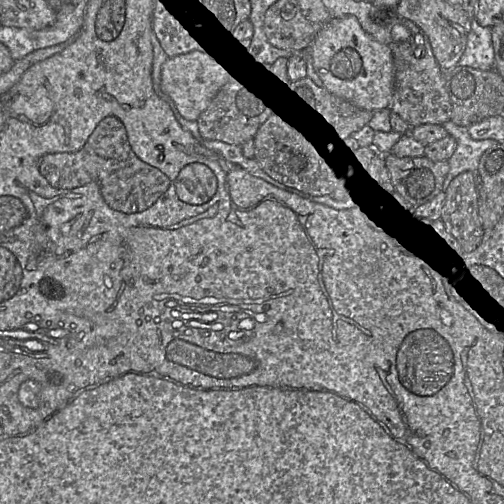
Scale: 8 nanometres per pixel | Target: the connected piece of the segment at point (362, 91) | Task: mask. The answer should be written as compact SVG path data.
M355 16L331 17L315 36L309 51L325 91L360 109L390 109L394 90L391 48L366 33Z

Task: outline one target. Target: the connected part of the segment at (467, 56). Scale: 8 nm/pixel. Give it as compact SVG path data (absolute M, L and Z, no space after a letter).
M476 20L471 22L466 49L458 65L486 71L494 69L491 28L481 26Z

